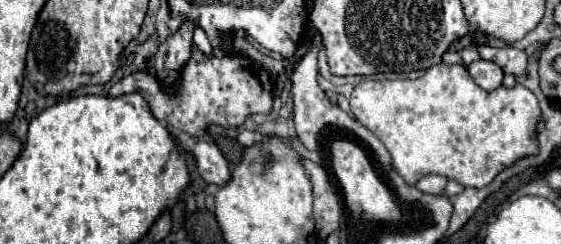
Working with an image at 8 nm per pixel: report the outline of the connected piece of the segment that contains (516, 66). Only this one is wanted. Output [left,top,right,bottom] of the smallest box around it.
[479,46,527,78]

